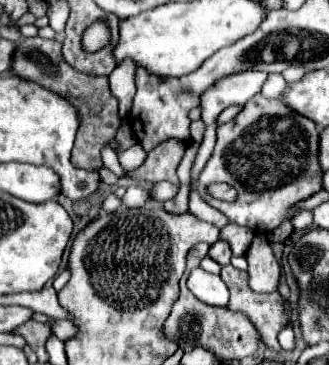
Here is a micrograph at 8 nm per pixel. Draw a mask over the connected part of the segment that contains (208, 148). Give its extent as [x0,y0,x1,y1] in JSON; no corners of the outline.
[192,71,266,179]

